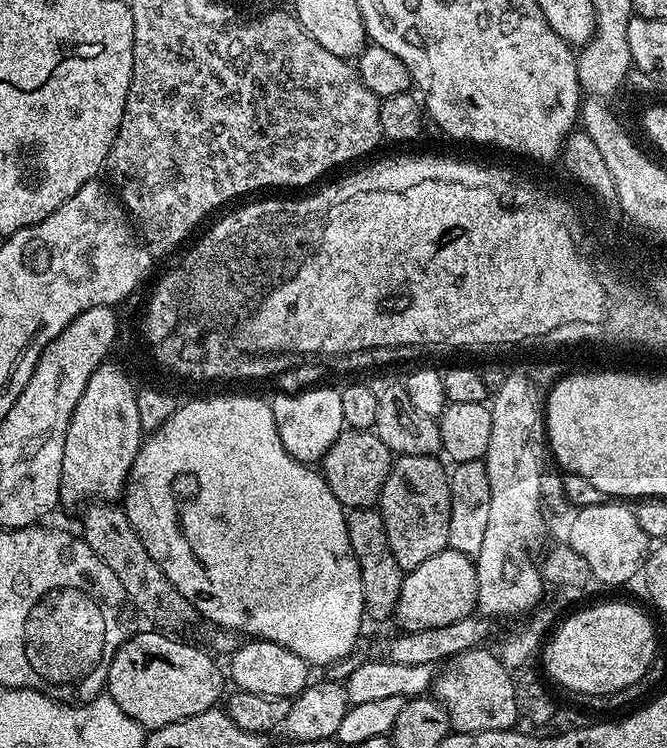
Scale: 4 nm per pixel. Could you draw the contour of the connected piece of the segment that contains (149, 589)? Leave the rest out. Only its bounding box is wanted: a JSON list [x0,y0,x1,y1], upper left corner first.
[82,502,198,630]

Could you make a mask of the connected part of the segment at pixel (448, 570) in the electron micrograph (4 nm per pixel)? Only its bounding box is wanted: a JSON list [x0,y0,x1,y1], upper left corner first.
[394,547,478,632]

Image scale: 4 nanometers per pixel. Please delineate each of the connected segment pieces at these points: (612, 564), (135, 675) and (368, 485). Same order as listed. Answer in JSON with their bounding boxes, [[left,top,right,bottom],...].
[[566,502,650,584],[107,630,226,730],[322,427,393,509]]

